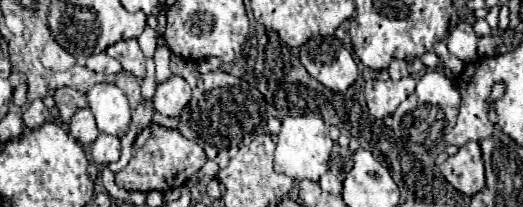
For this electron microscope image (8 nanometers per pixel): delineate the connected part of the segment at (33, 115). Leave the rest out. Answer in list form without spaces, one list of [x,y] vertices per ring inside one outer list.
[[[34,100],[28,110],[22,114],[22,120],[26,124],[26,128],[38,128],[42,126],[46,120],[50,118],[50,110],[44,106],[42,100]]]

